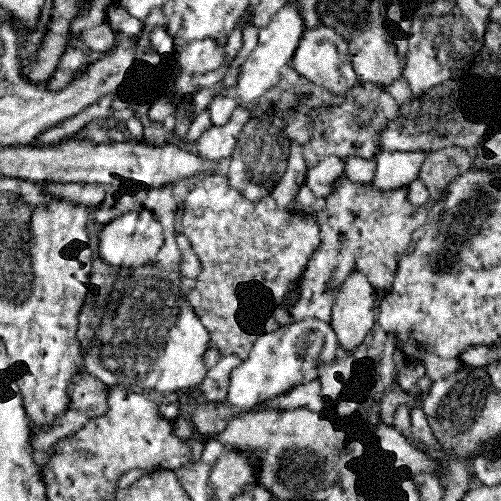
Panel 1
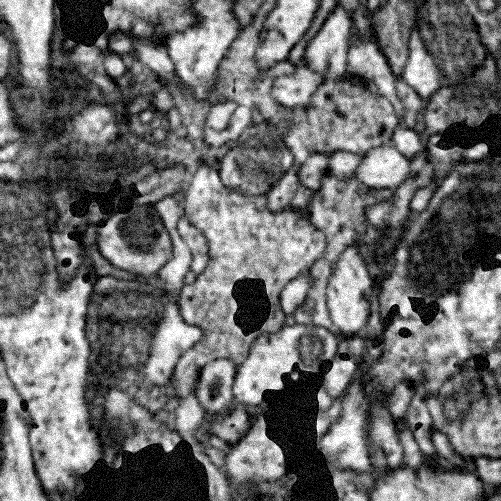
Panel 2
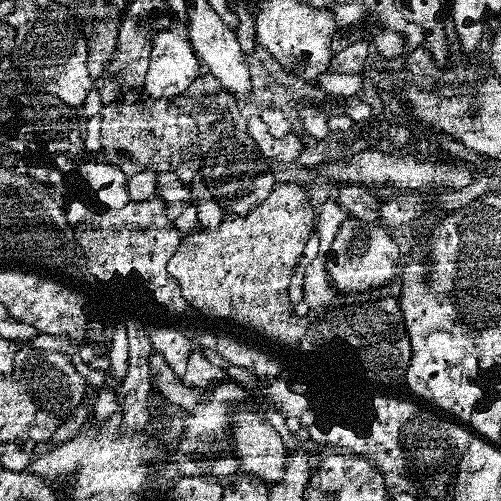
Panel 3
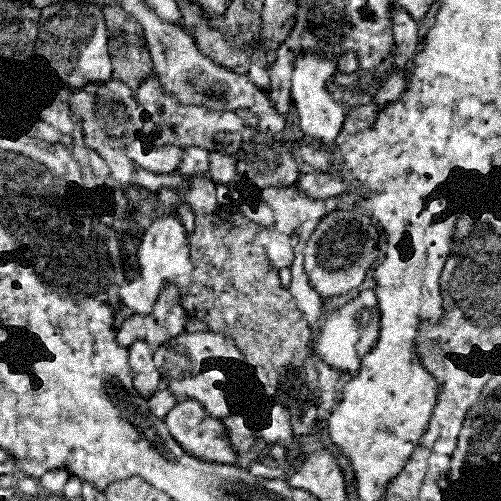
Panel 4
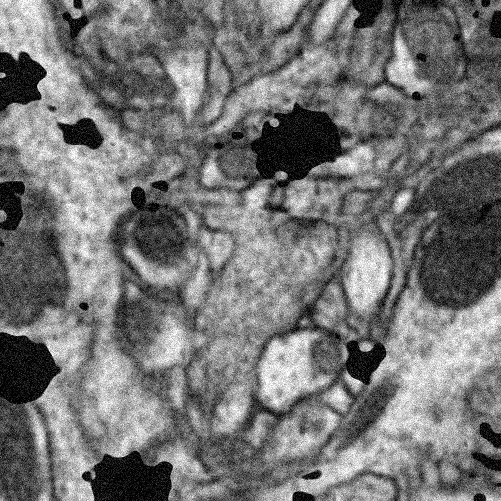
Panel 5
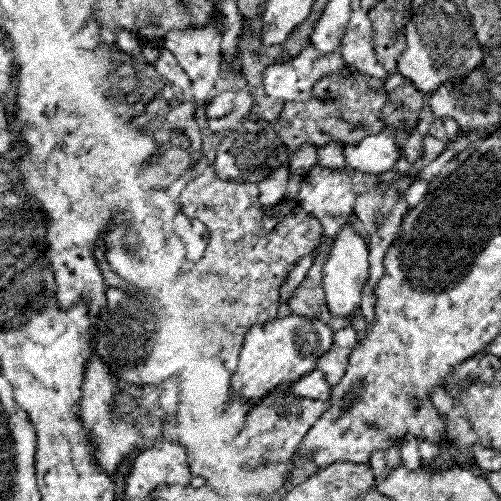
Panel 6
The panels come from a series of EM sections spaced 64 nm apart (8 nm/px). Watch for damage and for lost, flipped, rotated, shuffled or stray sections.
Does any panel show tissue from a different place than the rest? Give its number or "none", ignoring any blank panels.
none

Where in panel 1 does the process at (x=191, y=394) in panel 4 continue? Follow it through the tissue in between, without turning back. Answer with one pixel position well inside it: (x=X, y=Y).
(x=278, y=363)

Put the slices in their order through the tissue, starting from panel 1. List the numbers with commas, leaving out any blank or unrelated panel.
1, 3, 2, 6, 5, 4

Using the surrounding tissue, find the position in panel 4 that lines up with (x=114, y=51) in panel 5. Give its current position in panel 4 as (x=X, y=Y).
(x=384, y=48)

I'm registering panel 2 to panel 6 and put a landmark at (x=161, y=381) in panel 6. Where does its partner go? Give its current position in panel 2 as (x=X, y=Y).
(x=156, y=372)

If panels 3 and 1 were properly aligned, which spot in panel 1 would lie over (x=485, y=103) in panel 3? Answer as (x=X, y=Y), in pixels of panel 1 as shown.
(x=13, y=97)

